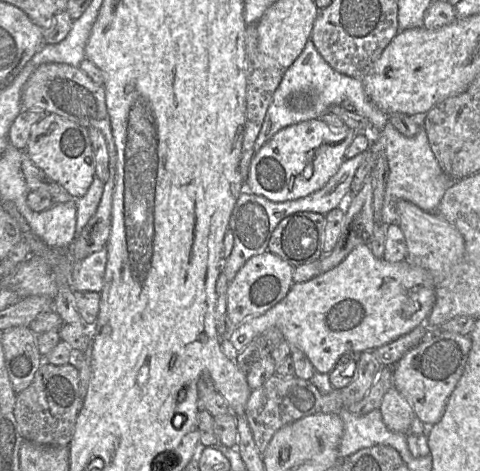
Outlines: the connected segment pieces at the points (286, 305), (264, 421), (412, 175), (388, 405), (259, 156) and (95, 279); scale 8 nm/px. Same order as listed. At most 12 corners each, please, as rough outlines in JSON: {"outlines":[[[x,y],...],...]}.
{"outlines":[[[358,245],[335,268],[240,323],[328,374],[425,324],[427,270]],[[272,375],[245,417],[260,455],[281,427],[344,407],[341,390]],[[391,122],[381,131],[389,175],[380,214],[398,225],[408,201],[437,213],[453,180],[423,127],[411,138]],[[395,387],[379,410],[386,427],[408,434],[415,413]],[[319,118],[254,153],[246,189],[277,203],[337,173],[355,136]],[[104,246],[73,265],[75,291],[99,292],[107,262]]]}

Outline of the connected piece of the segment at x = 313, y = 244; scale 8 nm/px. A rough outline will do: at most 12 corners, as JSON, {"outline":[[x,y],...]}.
{"outline":[[292,214],[267,249],[294,268],[323,256],[325,216]]}

